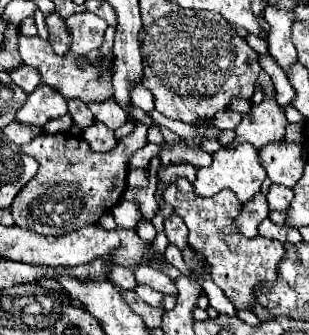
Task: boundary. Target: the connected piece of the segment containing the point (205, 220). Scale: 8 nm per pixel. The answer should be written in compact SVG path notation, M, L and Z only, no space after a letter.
M178 179L166 189L164 199L174 207L174 213L186 221L190 231L190 247L202 251L208 259L212 281L232 299L236 309L250 309L256 299L256 285L278 279L276 267L284 257L284 245L266 237L246 239L240 235L234 219L238 217L242 203L232 191L220 191L214 197L202 199L194 195L190 181Z

